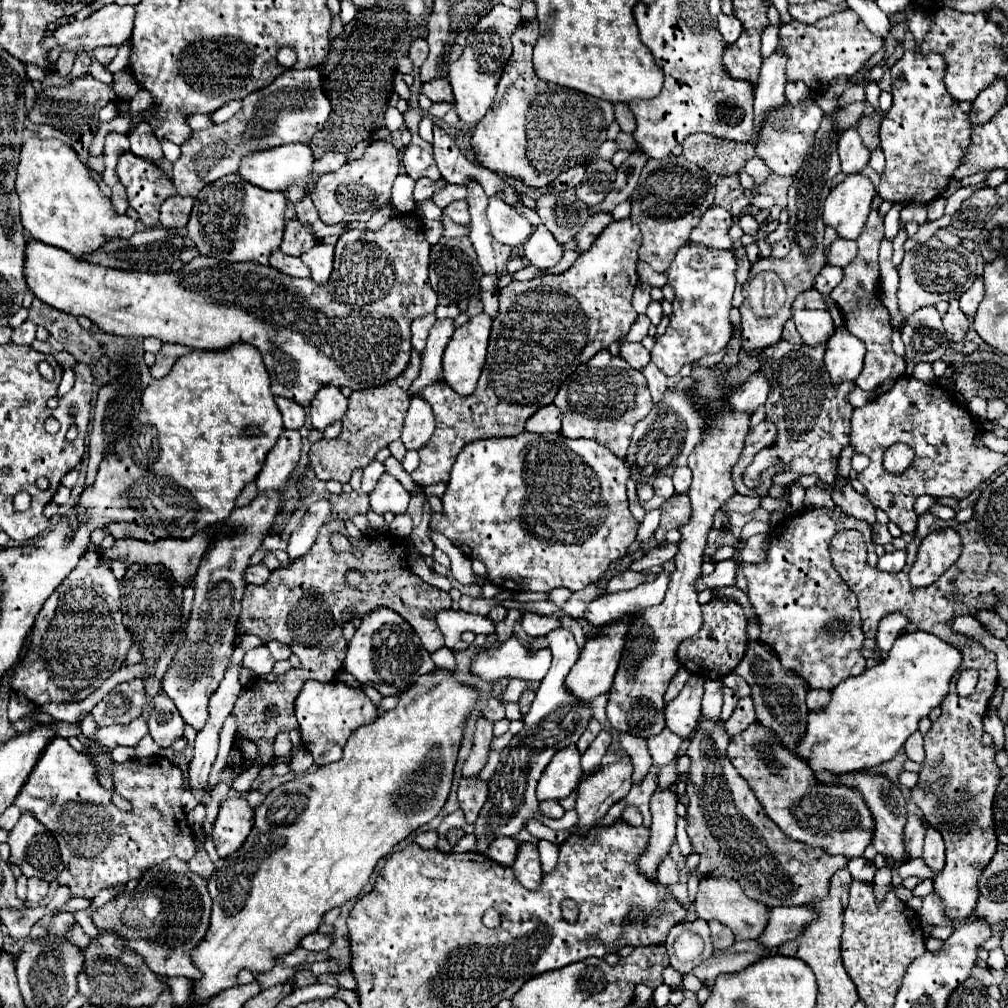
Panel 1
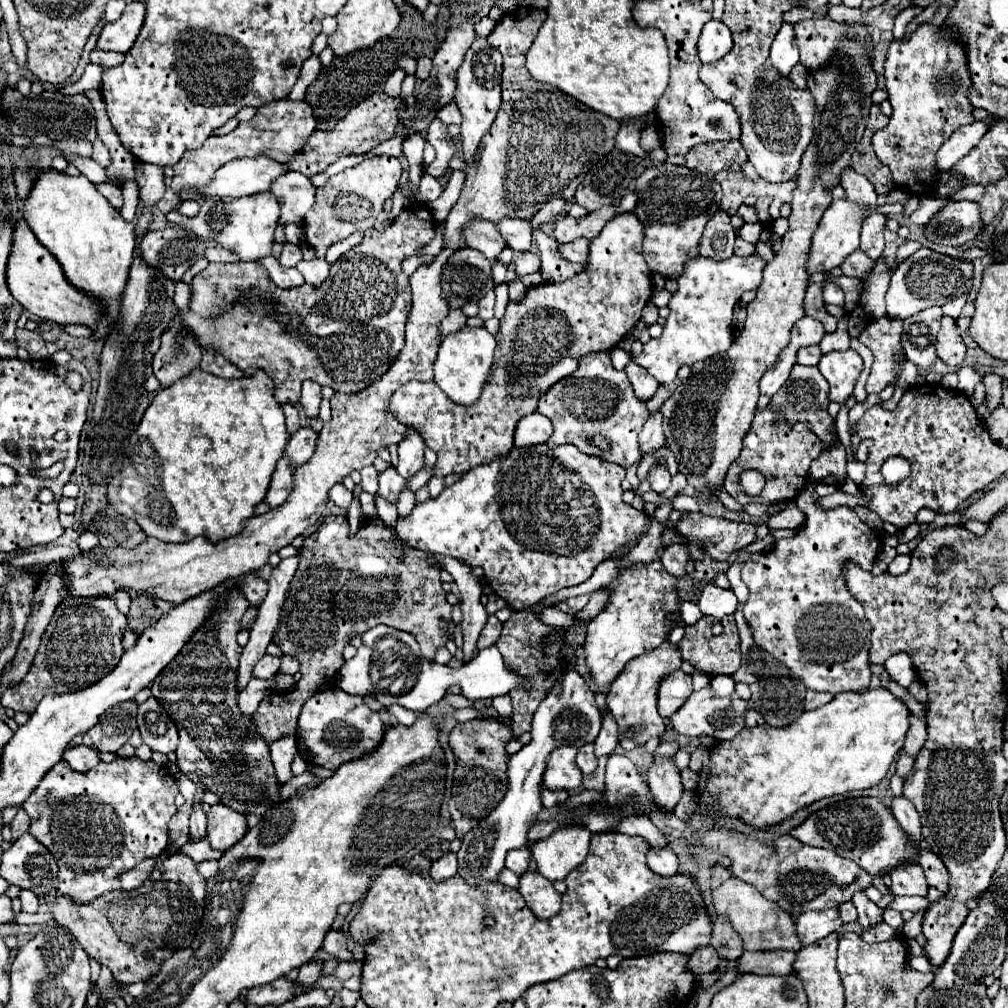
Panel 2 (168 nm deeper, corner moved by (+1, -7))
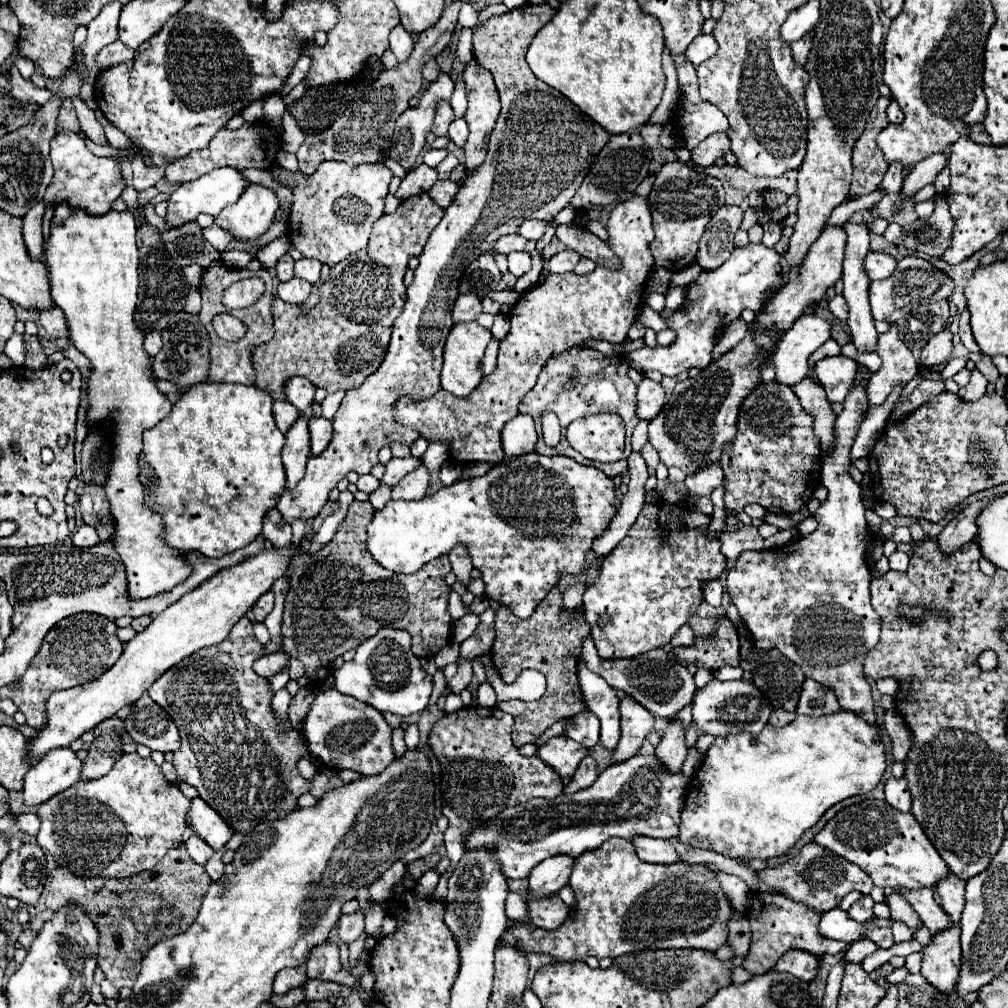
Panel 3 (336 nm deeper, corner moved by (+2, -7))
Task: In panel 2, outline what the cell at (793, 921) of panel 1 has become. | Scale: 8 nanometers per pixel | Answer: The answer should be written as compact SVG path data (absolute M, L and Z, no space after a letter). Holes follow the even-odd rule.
M825 909L825 911L807 911L795 917L797 921L797 935L801 945L811 945L819 939L823 939L829 933L841 933L843 921L837 913L837 909Z

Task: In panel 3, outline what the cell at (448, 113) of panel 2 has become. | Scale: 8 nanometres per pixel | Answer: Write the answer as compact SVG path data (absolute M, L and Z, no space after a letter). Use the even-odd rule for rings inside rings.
M456 117L456 119L450 123L448 137L450 137L452 143L456 143L458 147L464 145L464 141L466 141L466 137L468 137L468 125L466 125L464 117Z

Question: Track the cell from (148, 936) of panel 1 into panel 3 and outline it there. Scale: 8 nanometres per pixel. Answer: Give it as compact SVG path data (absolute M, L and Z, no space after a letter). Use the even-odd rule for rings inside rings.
M176 847L170 849L154 869L120 881L82 879L68 873L68 869L56 867L46 889L46 907L54 913L70 903L84 909L100 935L96 955L98 967L114 987L122 989L134 985L140 973L142 957L156 945L156 941L176 937L192 925L208 885L210 877L206 875L204 867L192 861L184 847Z

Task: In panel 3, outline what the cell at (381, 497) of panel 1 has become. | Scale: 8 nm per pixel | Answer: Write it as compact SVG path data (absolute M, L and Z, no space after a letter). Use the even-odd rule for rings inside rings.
M404 457L404 459L390 459L388 465L386 465L386 473L384 477L380 479L382 485L388 485L388 487L394 487L408 471L414 469L414 465L420 463L418 457Z

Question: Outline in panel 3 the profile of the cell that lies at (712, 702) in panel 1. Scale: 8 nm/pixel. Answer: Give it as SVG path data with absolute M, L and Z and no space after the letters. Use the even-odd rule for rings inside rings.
M724 667L720 671L714 671L714 677L720 681L734 681L742 677L742 669L740 667Z

